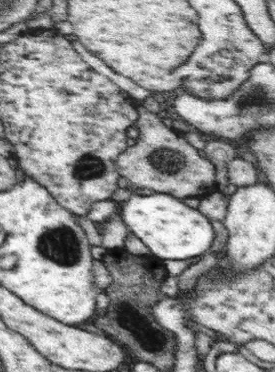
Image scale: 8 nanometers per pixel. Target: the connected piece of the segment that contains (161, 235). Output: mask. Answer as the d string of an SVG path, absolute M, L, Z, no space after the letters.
M159 193L143 197L133 195L119 207L128 230L133 231L141 241L145 241L149 251L153 251L153 257L160 261L197 259L211 245L209 241L214 239L213 228L207 217L201 215L197 209L185 207L175 196Z

